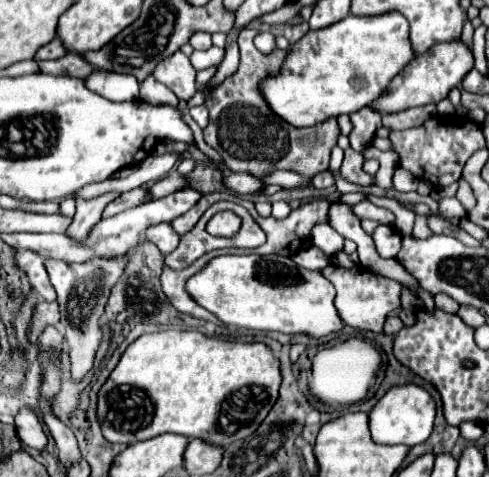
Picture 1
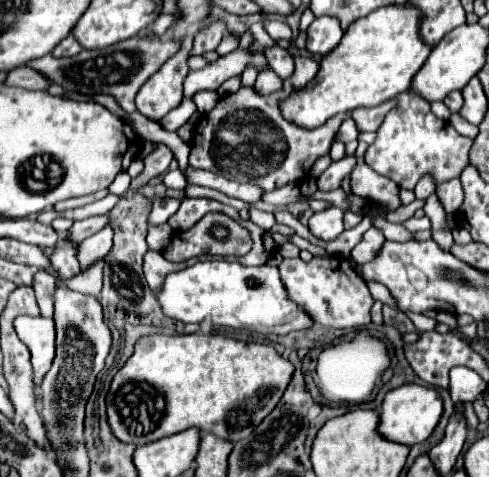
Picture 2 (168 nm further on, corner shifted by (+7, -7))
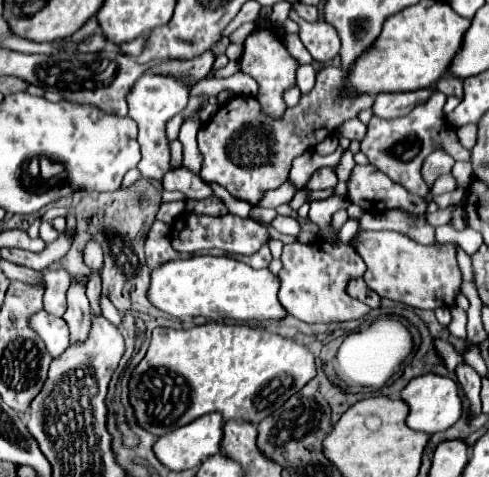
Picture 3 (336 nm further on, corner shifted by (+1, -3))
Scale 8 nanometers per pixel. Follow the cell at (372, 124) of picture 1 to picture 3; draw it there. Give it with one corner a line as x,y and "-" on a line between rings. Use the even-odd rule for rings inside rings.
423,88
419,92
377,94
375,104
373,104
373,114
379,118
407,116
407,112
411,112
411,108
415,108
421,102
427,102
433,92
435,92
435,88

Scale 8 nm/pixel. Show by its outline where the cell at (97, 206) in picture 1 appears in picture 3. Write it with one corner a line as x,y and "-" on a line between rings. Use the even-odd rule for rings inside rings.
71,284
67,292
67,312
63,314
63,320
69,326
71,344
81,344
83,340
87,340
91,330
91,310
83,286

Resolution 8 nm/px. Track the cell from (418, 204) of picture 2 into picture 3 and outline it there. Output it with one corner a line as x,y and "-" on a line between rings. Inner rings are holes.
452,173
444,174
436,180
431,189
431,194
433,196
438,196
446,192
451,192
455,190
456,186
457,183

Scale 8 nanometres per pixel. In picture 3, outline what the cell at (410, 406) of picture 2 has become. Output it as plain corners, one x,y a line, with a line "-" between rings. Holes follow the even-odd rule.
439,374
417,376
405,386
405,390
401,392
401,398
409,404
409,410
411,410
407,416
407,426
425,434
435,434
451,428
461,418
461,412
463,412
463,402
459,396
457,382
451,380
449,376
439,376

